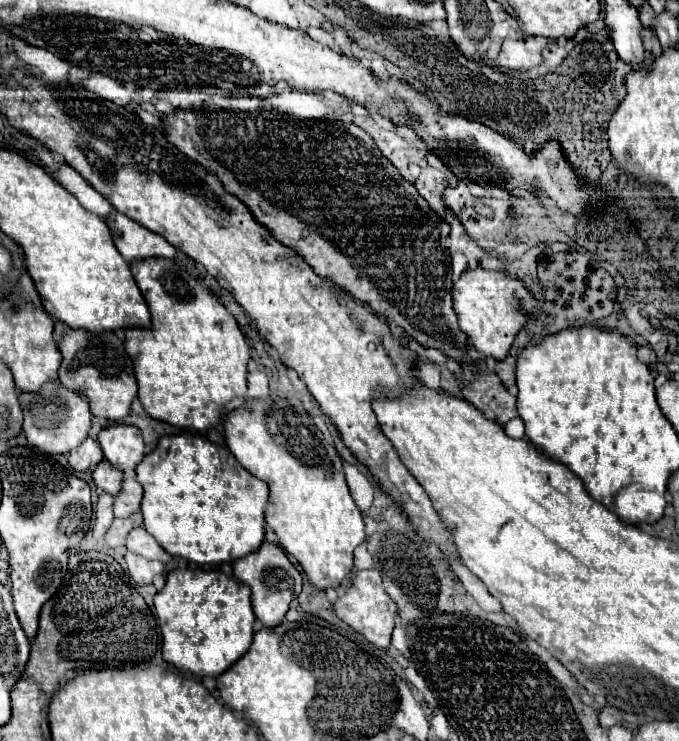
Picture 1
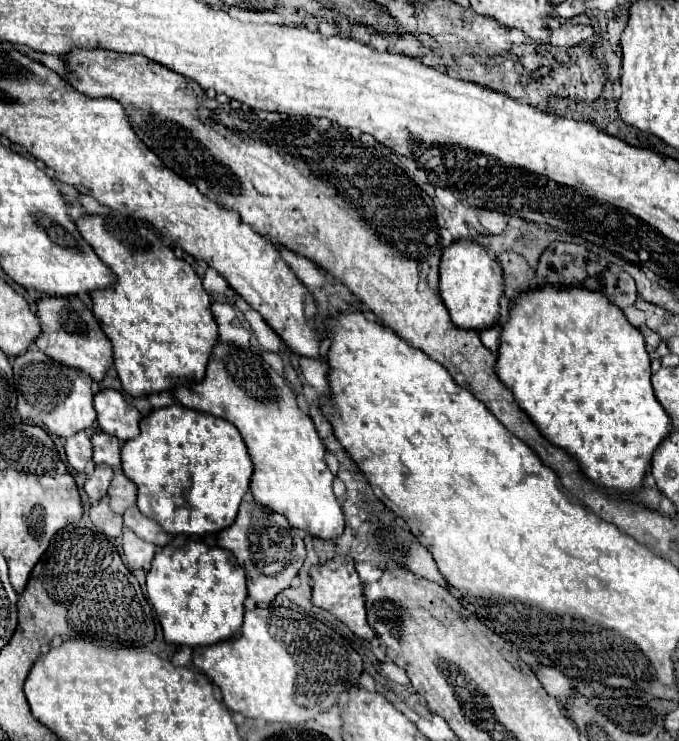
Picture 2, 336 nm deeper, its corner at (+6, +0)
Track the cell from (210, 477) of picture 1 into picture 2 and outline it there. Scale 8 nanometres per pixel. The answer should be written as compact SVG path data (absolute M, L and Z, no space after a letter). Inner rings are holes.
M182 404L152 410L140 422L140 434L122 446L122 470L138 486L138 508L144 516L158 520L170 534L204 536L228 528L238 514L238 506L250 488L252 460L238 428L218 416L196 412Z

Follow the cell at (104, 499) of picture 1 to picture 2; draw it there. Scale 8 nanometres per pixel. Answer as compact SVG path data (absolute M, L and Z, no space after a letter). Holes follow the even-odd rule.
M106 464L94 466L94 470L88 474L88 480L84 484L84 492L90 498L90 504L96 504L100 498L106 496L106 490L112 480L112 468Z

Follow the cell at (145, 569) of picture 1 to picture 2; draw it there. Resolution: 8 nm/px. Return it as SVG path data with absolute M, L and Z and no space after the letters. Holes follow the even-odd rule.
M124 530L122 536L122 548L124 548L124 556L126 556L126 566L128 568L148 568L150 560L156 554L156 546L138 538L132 530Z

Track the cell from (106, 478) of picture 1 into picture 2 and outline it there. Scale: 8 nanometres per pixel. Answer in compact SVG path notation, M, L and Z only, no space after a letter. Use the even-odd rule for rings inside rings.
M96 432L90 436L94 446L94 464L110 464L112 468L120 466L120 448L122 442L106 432Z

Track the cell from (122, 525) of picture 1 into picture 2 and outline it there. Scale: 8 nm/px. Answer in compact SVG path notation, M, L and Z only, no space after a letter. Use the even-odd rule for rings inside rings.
M104 496L98 504L94 504L90 510L90 520L94 522L96 530L110 536L110 538L118 538L122 536L122 516L114 514L108 506L108 498Z

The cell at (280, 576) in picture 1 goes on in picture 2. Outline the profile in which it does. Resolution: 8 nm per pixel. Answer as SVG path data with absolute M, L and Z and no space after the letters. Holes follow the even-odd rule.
M242 500L234 524L218 532L216 540L218 546L230 550L236 556L238 564L244 568L248 578L248 596L258 604L270 604L276 594L288 588L306 558L304 540L294 528L290 528L290 522L254 500Z

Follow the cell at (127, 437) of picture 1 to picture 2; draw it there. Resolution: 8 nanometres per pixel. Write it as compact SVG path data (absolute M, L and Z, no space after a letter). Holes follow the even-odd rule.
M104 388L94 396L94 406L98 412L98 424L102 432L116 436L120 442L138 436L140 412L136 410L136 406L124 400L122 392Z

